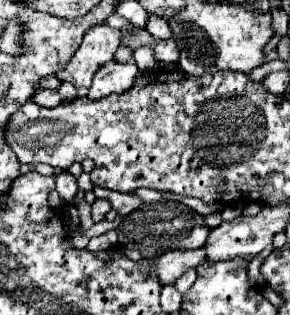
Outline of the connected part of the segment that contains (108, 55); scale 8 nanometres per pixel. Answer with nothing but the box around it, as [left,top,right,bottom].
[55,24,121,86]

